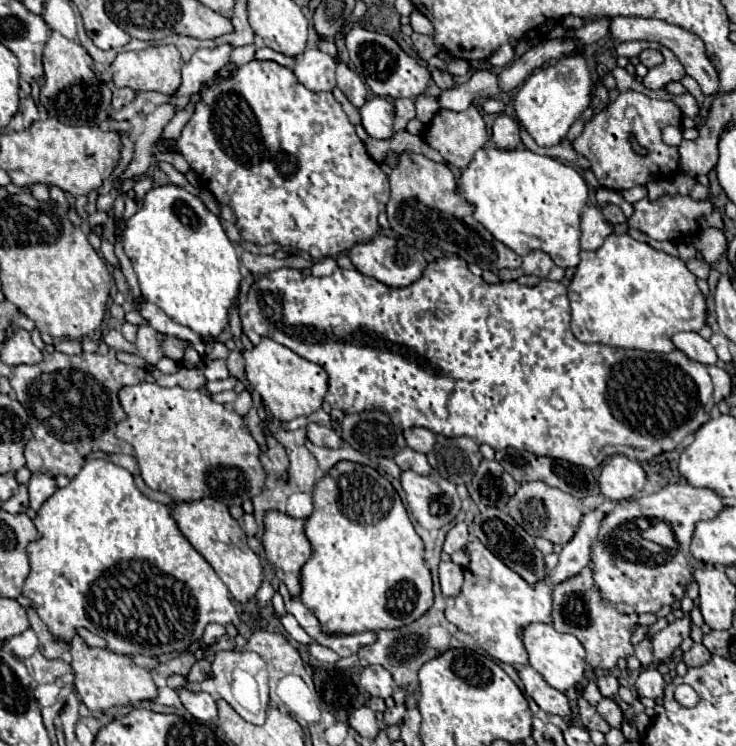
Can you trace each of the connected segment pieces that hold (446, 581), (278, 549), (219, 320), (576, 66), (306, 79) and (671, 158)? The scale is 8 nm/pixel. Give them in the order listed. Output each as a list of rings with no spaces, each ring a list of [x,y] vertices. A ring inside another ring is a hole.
[[[452,561],[440,563],[440,585],[446,597],[456,597],[460,593],[464,582],[464,569]]]
[[[268,511],[264,517],[262,545],[264,545],[264,551],[268,553],[268,563],[276,569],[278,579],[284,581],[284,585],[288,587],[288,591],[294,597],[298,597],[298,593],[300,593],[300,569],[310,559],[310,553],[312,553],[310,543],[304,535],[304,521],[294,519],[282,511]]]
[[[176,185],[152,187],[146,193],[138,213],[134,213],[126,221],[124,251],[130,257],[132,267],[138,275],[142,295],[150,303],[158,305],[172,321],[190,327],[198,335],[216,337],[224,331],[224,327],[228,325],[228,307],[234,303],[242,281],[240,259],[234,245],[226,237],[220,219],[198,197]]]
[[[578,51],[572,57],[554,61],[552,65],[536,69],[532,75],[528,75],[516,95],[514,109],[524,129],[530,133],[530,137],[540,147],[552,147],[564,139],[570,125],[588,109],[592,91],[594,79],[590,75],[588,61],[584,59],[584,53]]]
[[[306,49],[294,67],[296,77],[310,91],[332,91],[336,87],[336,67],[340,59],[322,53],[320,49]]]
[[[624,91],[604,111],[600,111],[596,117],[592,117],[590,123],[586,123],[582,135],[572,143],[572,147],[590,161],[590,169],[594,171],[594,175],[596,175],[596,179],[598,179],[598,183],[602,187],[608,187],[608,189],[614,189],[614,191],[622,191],[622,189],[630,189],[634,185],[646,185],[650,173],[656,175],[656,177],[660,177],[660,179],[666,179],[666,177],[672,177],[674,175],[674,171],[678,169],[678,147],[670,147],[670,145],[666,145],[662,141],[662,129],[666,125],[676,125],[678,127],[680,121],[682,121],[682,111],[672,101],[650,99],[644,93]],[[632,135],[636,137],[636,141],[642,147],[648,149],[648,155],[646,157],[638,157],[632,151],[632,147],[630,147],[630,137]]]

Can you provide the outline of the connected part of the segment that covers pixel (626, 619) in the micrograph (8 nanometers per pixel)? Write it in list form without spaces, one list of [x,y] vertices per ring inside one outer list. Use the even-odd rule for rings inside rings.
[[[586,567],[578,575],[558,583],[552,591],[554,599],[554,629],[560,633],[572,633],[586,649],[586,661],[594,669],[614,669],[620,657],[634,655],[632,635],[638,629],[636,613],[620,613],[612,601],[602,599],[598,585],[594,585],[594,569]]]

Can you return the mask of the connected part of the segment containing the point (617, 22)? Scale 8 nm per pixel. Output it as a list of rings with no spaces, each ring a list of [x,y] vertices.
[[[614,17],[612,23],[610,23],[610,33],[616,41],[656,41],[664,47],[668,47],[676,59],[684,65],[684,71],[686,75],[694,77],[698,81],[698,85],[702,87],[704,95],[714,95],[718,93],[718,87],[720,87],[720,77],[718,77],[718,71],[714,67],[714,63],[710,61],[710,57],[706,55],[706,47],[704,47],[704,41],[696,35],[692,35],[690,31],[682,29],[682,27],[676,27],[676,25],[670,25],[670,23],[664,23],[664,21],[658,21],[658,19],[640,19],[640,17]]]

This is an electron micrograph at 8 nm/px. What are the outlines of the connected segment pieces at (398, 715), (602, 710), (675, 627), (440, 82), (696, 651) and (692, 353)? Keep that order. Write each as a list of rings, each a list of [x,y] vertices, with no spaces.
[[[396,703],[394,707],[390,707],[390,709],[384,711],[384,721],[386,721],[386,725],[402,723],[404,717],[406,717],[406,705],[402,705],[402,703]]]
[[[602,699],[600,703],[598,703],[598,713],[604,717],[604,721],[610,725],[610,727],[620,727],[620,723],[622,723],[622,711],[620,711],[620,707],[616,705],[616,701],[612,701],[612,699]]]
[[[686,615],[686,617],[676,619],[662,631],[658,631],[652,639],[652,645],[654,645],[654,663],[652,665],[658,667],[660,663],[668,663],[672,651],[682,643],[684,637],[690,635],[690,629],[692,629],[692,621]]]
[[[432,69],[432,79],[436,81],[436,85],[440,87],[440,89],[452,89],[454,87],[454,79],[452,79],[452,75],[448,73],[448,71],[442,71],[442,69]]]
[[[698,643],[698,645],[694,645],[690,651],[686,651],[682,659],[684,659],[684,663],[686,663],[688,667],[700,667],[700,665],[708,663],[710,657],[712,657],[710,651],[708,651],[702,643]]]
[[[676,333],[672,335],[672,343],[676,345],[676,349],[680,349],[684,355],[688,355],[698,363],[714,365],[718,361],[712,345],[698,333]]]

